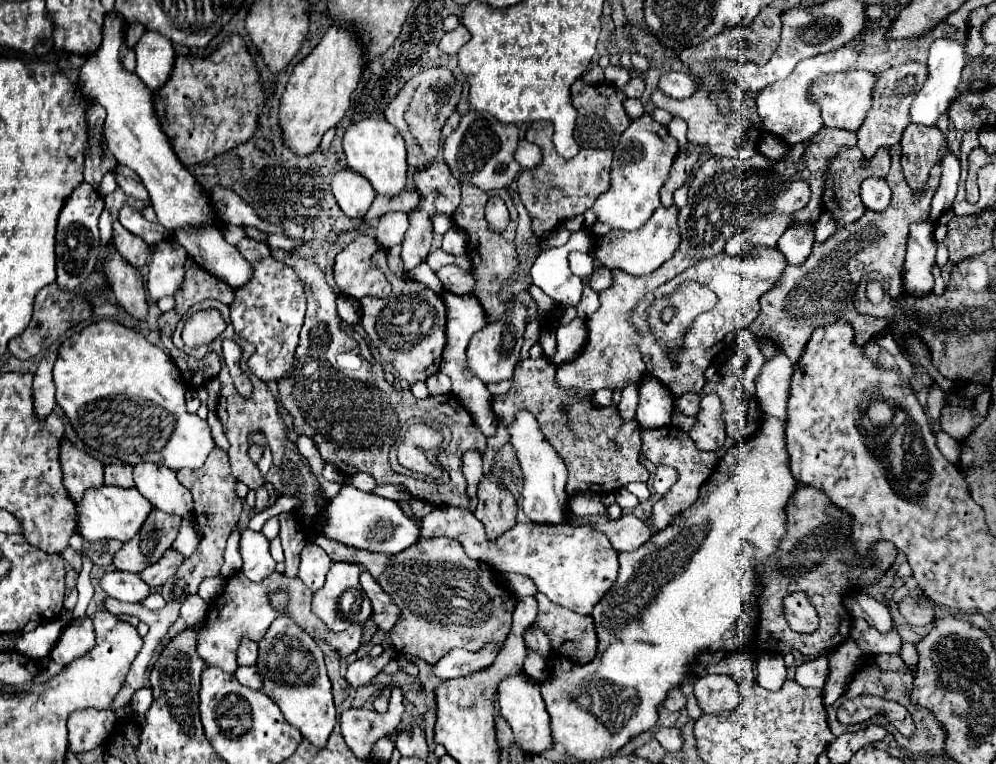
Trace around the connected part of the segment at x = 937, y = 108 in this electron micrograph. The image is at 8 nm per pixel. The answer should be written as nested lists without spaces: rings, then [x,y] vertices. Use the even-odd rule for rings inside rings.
[[[936,39],[930,45],[928,79],[924,81],[918,97],[912,101],[912,107],[910,107],[912,123],[920,123],[926,127],[934,127],[938,123],[940,115],[944,115],[954,103],[954,99],[958,97],[956,89],[962,81],[962,69],[964,69],[964,47],[962,45],[958,45],[954,39]]]

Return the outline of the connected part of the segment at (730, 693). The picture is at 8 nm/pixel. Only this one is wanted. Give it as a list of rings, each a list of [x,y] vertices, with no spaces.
[[[706,675],[696,679],[694,695],[704,715],[718,715],[724,711],[732,711],[740,701],[736,683],[724,675]]]

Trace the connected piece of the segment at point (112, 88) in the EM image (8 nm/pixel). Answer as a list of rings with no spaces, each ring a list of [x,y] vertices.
[[[108,13],[104,21],[104,41],[100,49],[92,57],[88,57],[80,71],[82,93],[100,103],[108,111],[104,125],[106,145],[120,165],[126,165],[138,174],[150,195],[160,225],[172,231],[184,227],[206,227],[206,225],[212,227],[216,211],[214,207],[208,209],[210,207],[208,195],[196,183],[196,179],[184,169],[184,165],[178,161],[176,153],[168,145],[168,137],[164,137],[154,115],[152,91],[134,73],[128,73],[118,59],[118,49],[122,41],[124,41],[124,19],[118,13]]]

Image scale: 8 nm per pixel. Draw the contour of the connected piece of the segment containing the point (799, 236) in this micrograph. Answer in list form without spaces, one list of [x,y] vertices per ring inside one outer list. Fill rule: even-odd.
[[[807,223],[788,227],[788,231],[780,237],[778,249],[782,251],[786,265],[802,265],[812,253],[814,245],[814,230]]]

